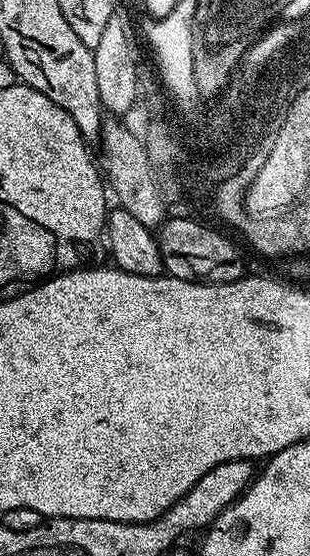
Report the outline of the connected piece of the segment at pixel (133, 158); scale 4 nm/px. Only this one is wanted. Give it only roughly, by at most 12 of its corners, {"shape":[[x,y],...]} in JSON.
{"shape":[[120,119],[101,125],[116,203],[154,230],[166,219],[149,150]]}

